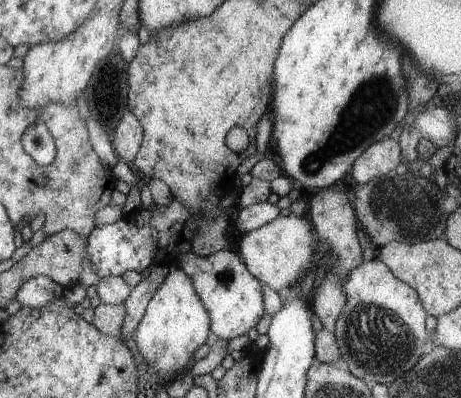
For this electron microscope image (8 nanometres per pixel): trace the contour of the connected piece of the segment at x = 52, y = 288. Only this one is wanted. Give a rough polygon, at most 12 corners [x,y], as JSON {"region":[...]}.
{"region":[[46,276],[25,281],[17,299],[43,308],[63,298],[64,288]]}

